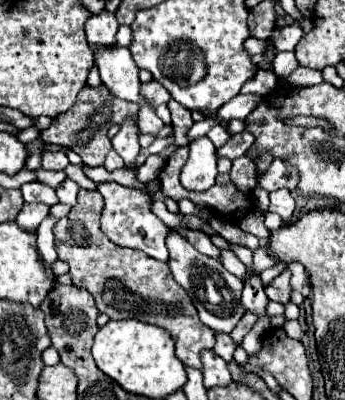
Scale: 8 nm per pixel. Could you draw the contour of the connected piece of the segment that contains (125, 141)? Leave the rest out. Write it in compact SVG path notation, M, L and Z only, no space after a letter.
M127 119L125 123L121 123L121 131L111 139L113 149L117 151L117 155L125 161L125 169L131 169L135 165L135 159L139 155L139 129L137 123Z

